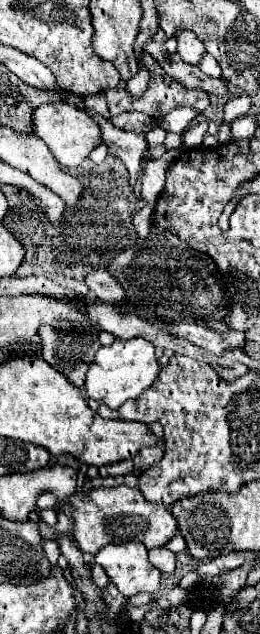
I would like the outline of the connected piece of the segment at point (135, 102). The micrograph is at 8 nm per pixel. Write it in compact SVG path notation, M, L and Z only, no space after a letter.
M143 54L141 56L141 64L149 70L149 76L151 76L151 82L149 82L149 88L141 94L141 96L131 96L127 90L107 90L105 96L107 96L107 104L109 104L109 112L111 116L117 116L121 112L141 112L141 114L147 114L149 118L153 120L159 120L163 118L169 110L173 108L179 108L179 106L193 106L197 108L199 112L203 112L207 106L209 106L209 96L207 92L203 90L187 90L185 86L181 86L177 80L173 80L171 76L167 76L163 72L163 68L157 64L157 60L153 60L153 56L149 54Z

